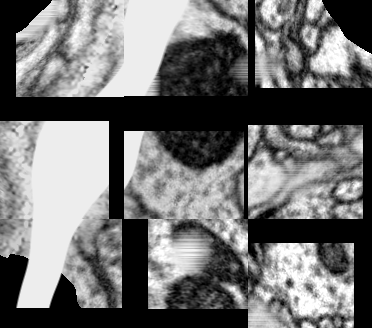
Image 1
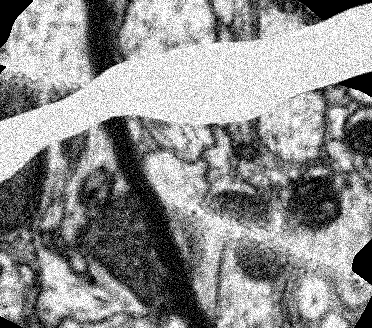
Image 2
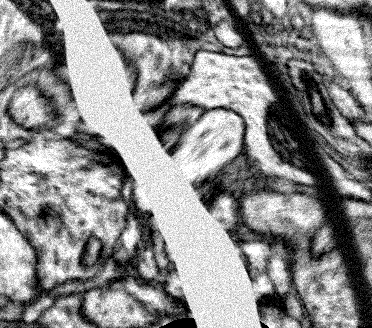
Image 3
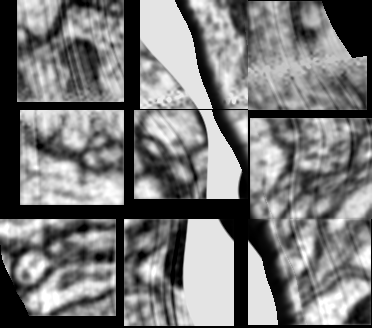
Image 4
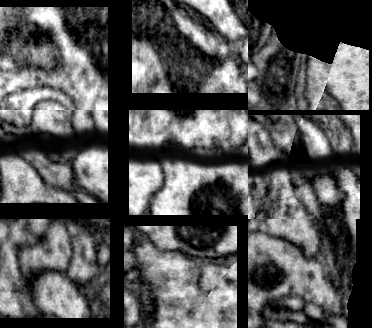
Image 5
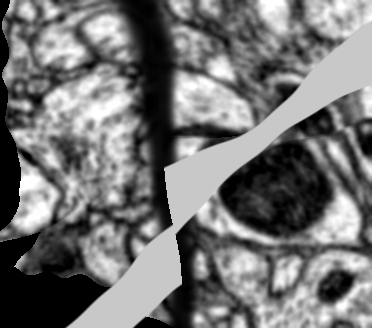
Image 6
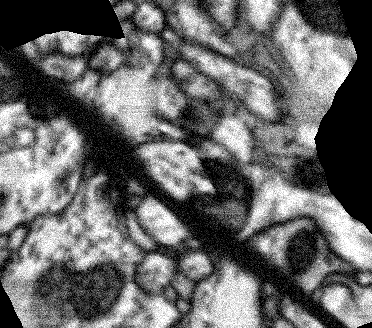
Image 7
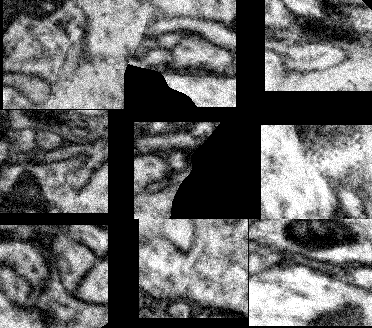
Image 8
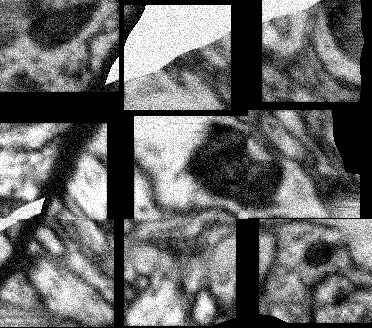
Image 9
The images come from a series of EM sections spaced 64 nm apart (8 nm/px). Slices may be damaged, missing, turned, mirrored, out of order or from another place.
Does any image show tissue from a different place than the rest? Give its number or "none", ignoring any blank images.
2

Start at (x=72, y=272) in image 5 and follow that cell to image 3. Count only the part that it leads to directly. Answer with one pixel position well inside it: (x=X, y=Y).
(x=146, y=264)

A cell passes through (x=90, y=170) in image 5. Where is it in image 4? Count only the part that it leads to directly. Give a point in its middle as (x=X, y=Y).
(x=175, y=128)

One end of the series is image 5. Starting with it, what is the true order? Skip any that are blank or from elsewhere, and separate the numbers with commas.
5, 8, 6, 3, 1, 9, 4, 7

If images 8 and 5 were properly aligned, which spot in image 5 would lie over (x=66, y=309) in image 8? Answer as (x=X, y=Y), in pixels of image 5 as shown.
(x=4, y=262)

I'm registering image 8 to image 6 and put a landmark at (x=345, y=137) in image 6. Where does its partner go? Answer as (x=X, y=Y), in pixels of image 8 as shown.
(x=347, y=258)

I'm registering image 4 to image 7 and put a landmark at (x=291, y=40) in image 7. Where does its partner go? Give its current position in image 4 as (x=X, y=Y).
(x=346, y=291)

